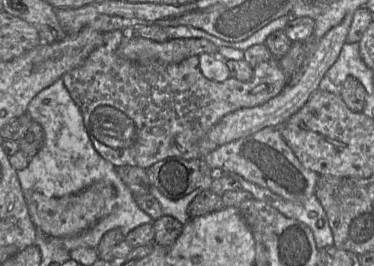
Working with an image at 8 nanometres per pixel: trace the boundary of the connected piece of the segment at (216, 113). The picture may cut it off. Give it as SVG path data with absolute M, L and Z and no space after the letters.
M120 30L103 33L103 43L94 49L79 67L66 72L61 77L65 87L82 113L85 129L94 148L104 159L112 163L116 168L129 165L138 166L147 170L153 164L169 157L181 157L187 160L203 159L208 152L219 147L215 143L209 141L206 135L210 129L221 120L222 117L237 109L255 107L266 103L270 99L276 97L284 89L288 82L284 72L279 66L278 59L274 57L268 61L257 64L253 68L253 77L248 82L241 82L232 77L229 77L223 82L216 82L207 79L199 69L199 56L197 55L188 57L176 64L138 64L131 62L117 55L117 49L126 36L126 33L128 32L123 32Z

